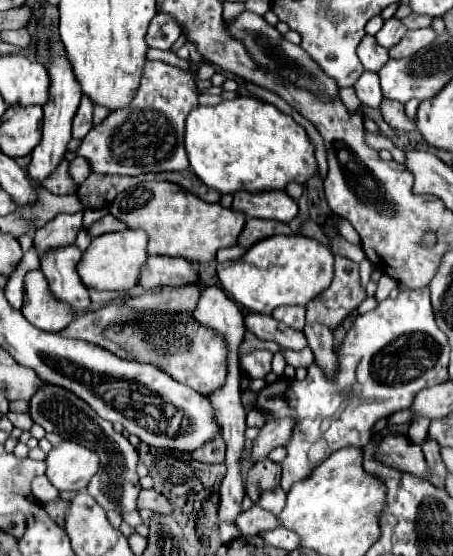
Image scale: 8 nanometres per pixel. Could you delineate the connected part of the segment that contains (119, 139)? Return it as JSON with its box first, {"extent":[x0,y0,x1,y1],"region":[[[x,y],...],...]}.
{"extent":[76,60,198,176],"region":[[[150,60],[144,68],[144,82],[140,94],[132,100],[128,110],[108,114],[100,126],[94,126],[76,150],[76,156],[86,158],[90,170],[96,174],[138,176],[148,172],[186,170],[188,158],[184,154],[184,118],[198,106],[198,92],[190,72],[170,66],[160,60]]]}

